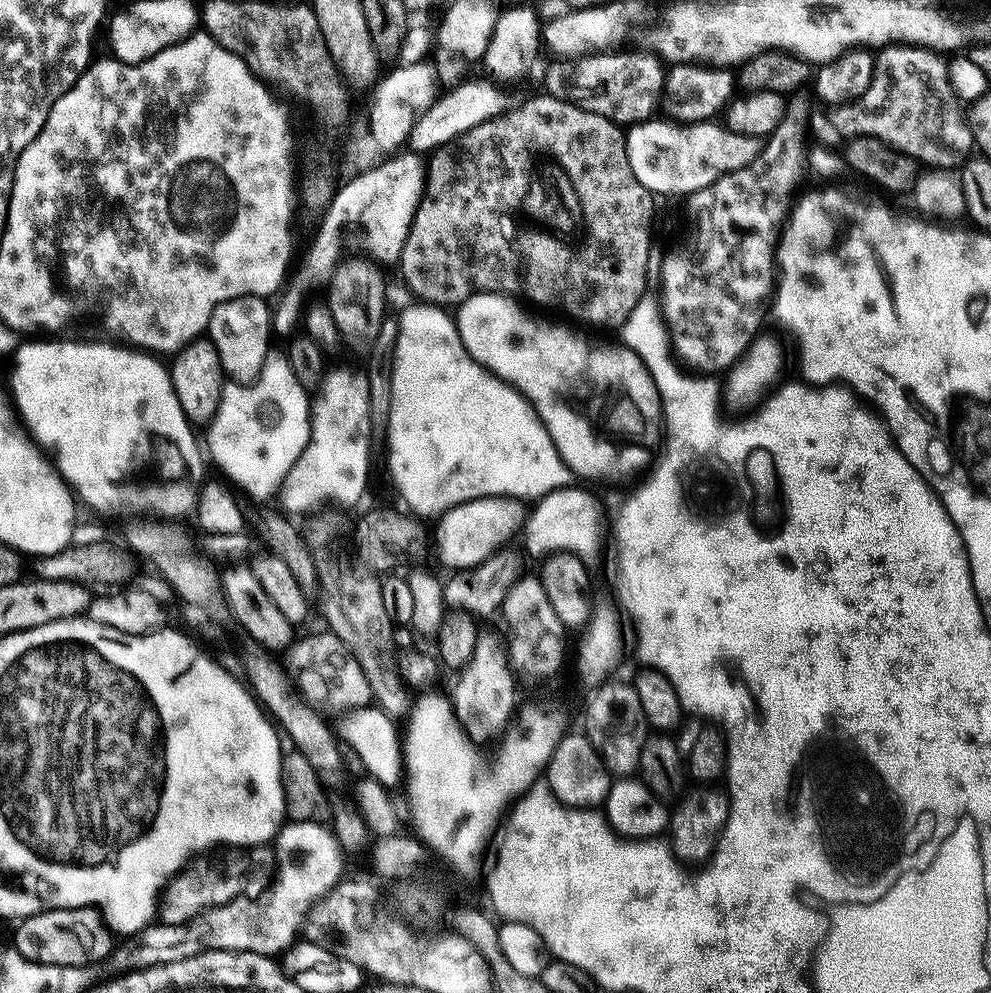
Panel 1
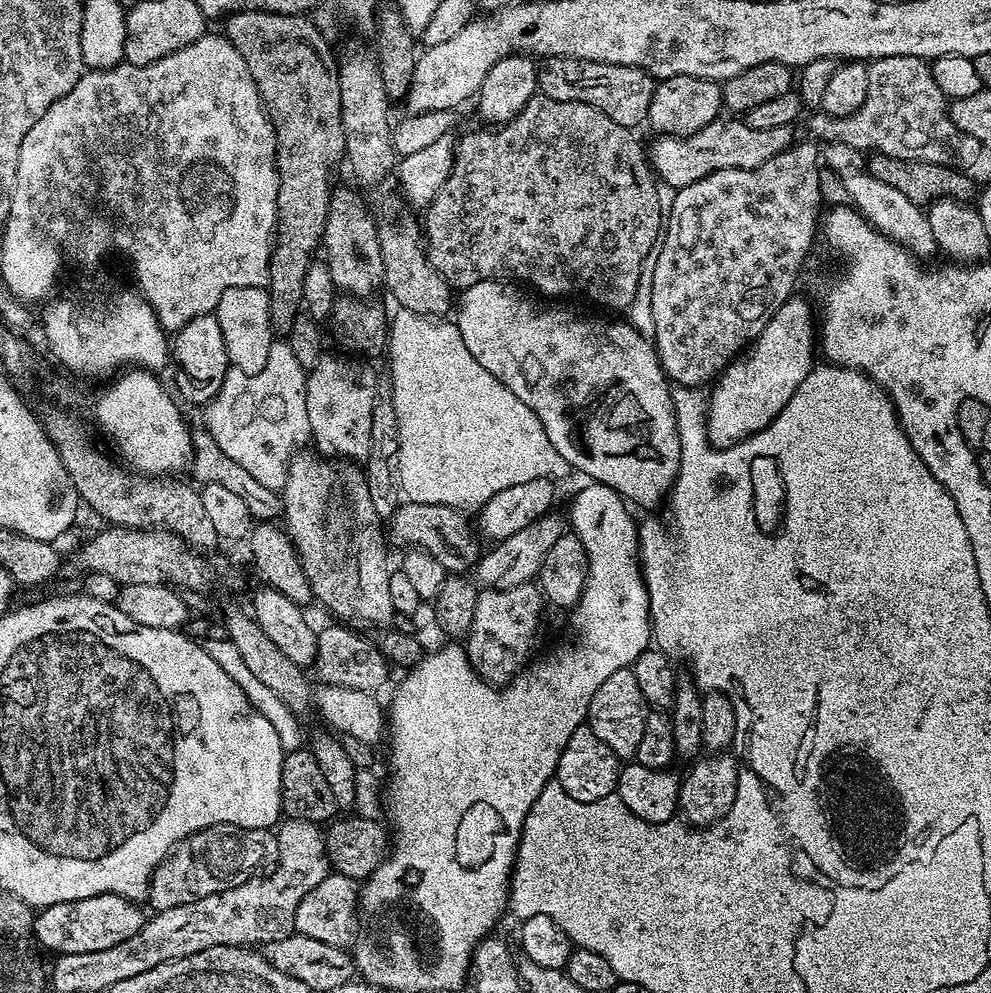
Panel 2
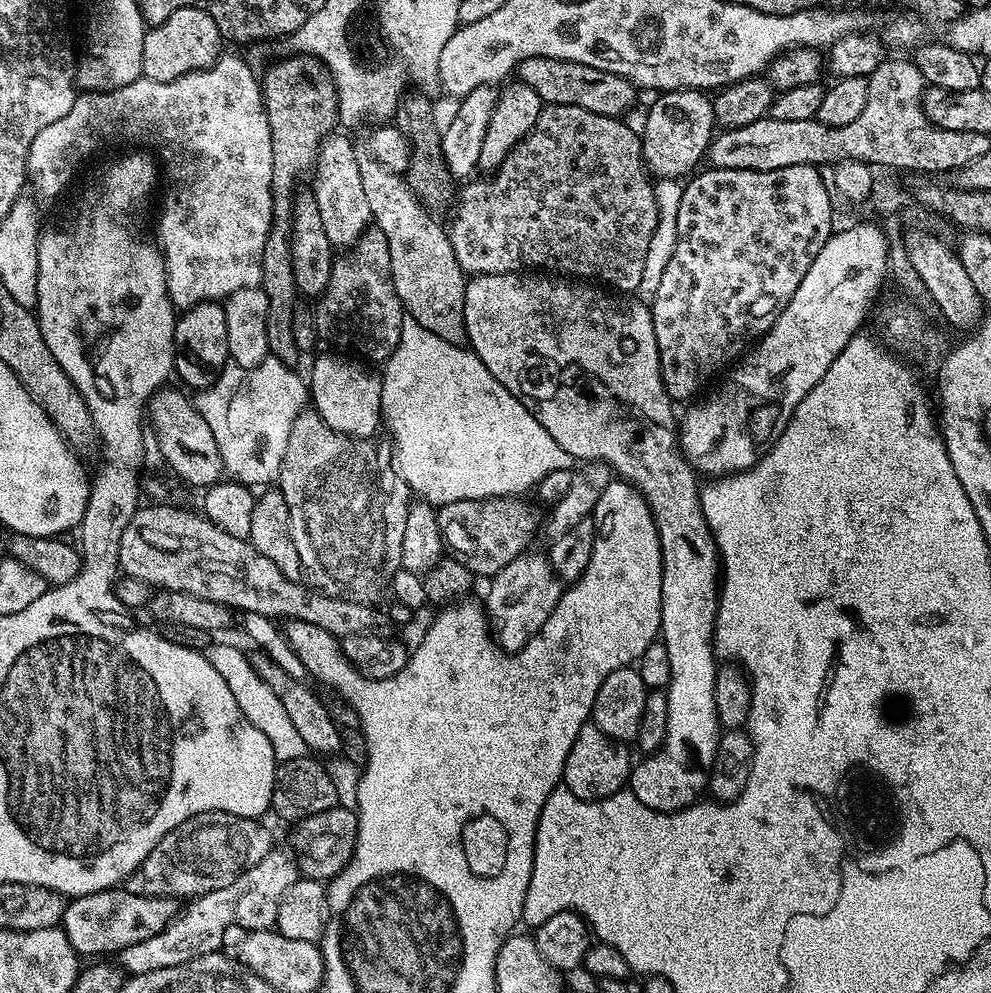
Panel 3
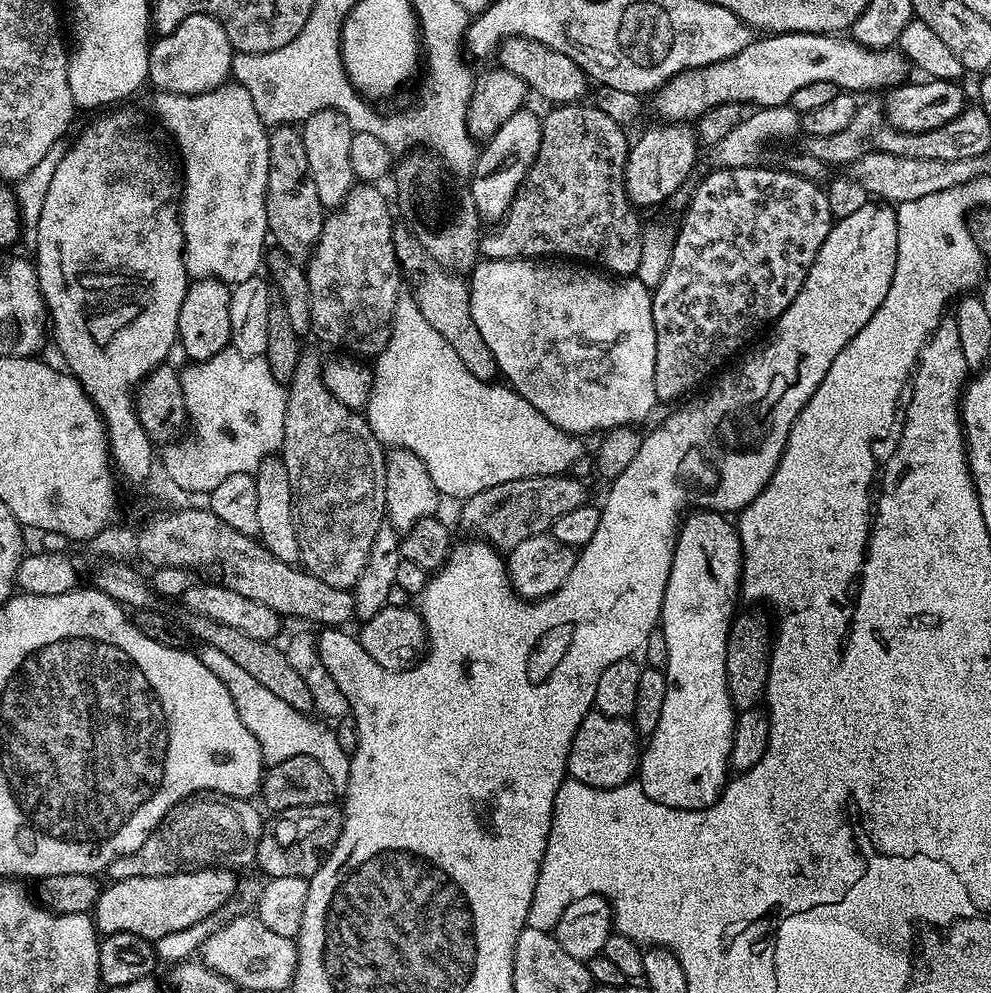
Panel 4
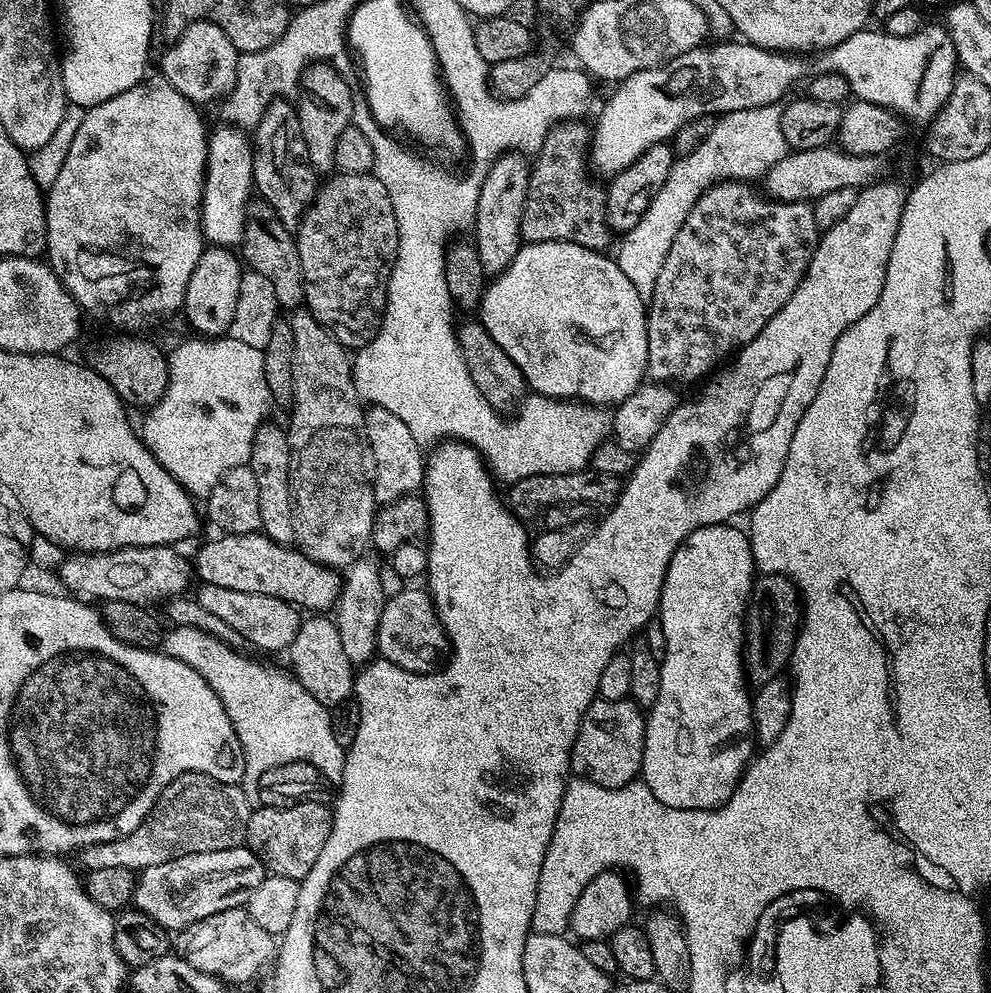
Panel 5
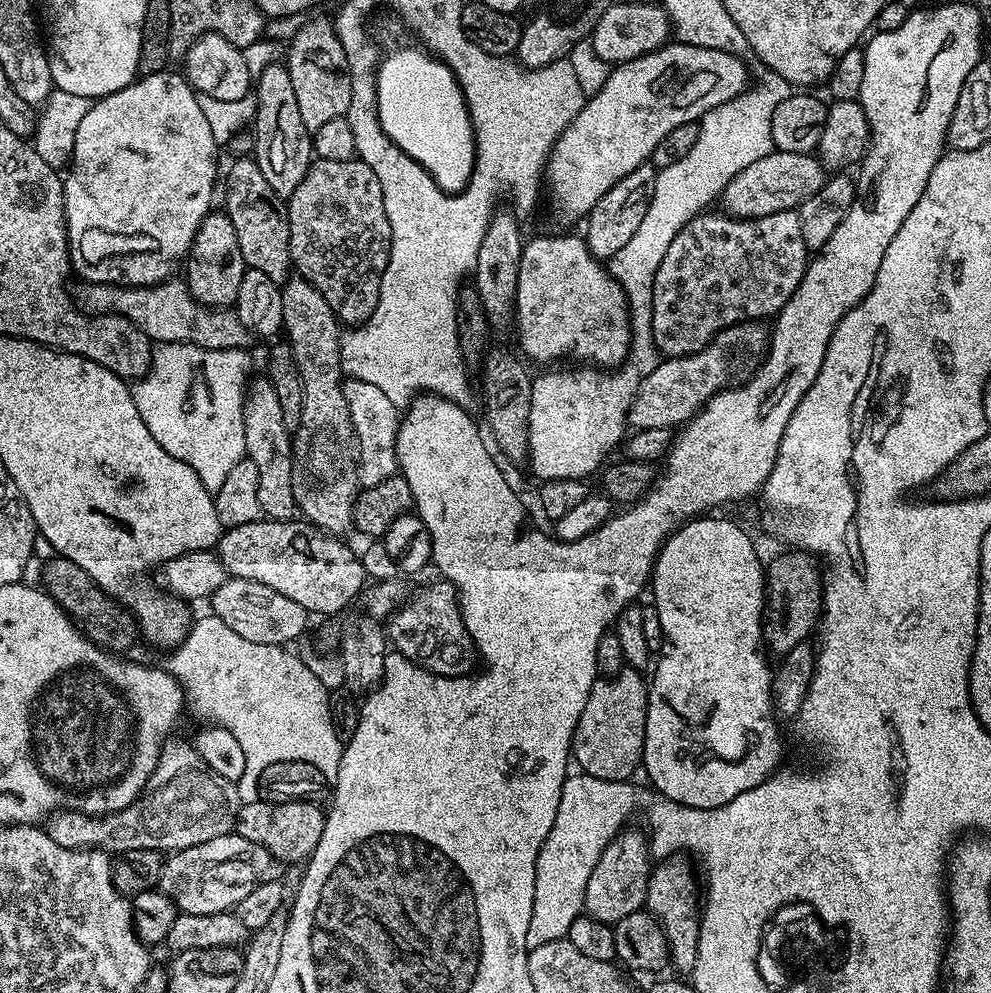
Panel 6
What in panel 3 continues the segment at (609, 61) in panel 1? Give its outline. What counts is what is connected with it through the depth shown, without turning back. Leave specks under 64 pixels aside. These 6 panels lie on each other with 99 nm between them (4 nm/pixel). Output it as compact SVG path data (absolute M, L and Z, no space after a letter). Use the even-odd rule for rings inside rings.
M526 58L518 69L519 81L530 86L545 105L582 106L603 116L623 117L636 104L638 89L626 78L610 74L606 70L594 70L594 66L582 66L578 62L559 60L558 58Z

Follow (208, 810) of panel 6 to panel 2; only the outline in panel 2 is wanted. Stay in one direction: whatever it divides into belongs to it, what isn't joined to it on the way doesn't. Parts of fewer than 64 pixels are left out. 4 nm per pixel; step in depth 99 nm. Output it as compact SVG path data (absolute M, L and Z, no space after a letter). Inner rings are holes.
M211 824L197 832L192 832L185 840L176 843L176 847L165 856L148 879L146 900L153 904L153 909L163 910L182 906L190 902L198 902L210 894L218 894L230 890L234 886L242 886L257 875L256 867L274 852L274 836L267 828L239 828L233 824Z

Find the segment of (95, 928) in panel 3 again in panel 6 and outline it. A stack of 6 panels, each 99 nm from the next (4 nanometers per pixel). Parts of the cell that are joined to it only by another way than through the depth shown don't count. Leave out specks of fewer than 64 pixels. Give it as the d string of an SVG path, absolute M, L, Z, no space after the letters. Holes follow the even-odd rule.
M235 834L210 838L210 842L202 842L198 846L183 848L181 852L171 853L164 861L164 868L160 871L159 891L165 892L177 909L183 914L218 914L235 909L237 904L250 894L258 885L271 880L280 880L282 865L272 854L258 842L250 842L246 838Z

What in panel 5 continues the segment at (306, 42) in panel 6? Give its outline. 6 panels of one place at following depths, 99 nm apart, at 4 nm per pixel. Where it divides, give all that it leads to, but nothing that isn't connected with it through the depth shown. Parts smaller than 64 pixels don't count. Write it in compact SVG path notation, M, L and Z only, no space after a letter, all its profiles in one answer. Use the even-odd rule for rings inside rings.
M328 62L309 64L299 73L300 100L296 104L298 122L302 126L302 138L306 138L306 154L310 154L312 169L317 174L328 174L335 169L334 150L338 146L338 134L352 124L352 91L344 77Z

